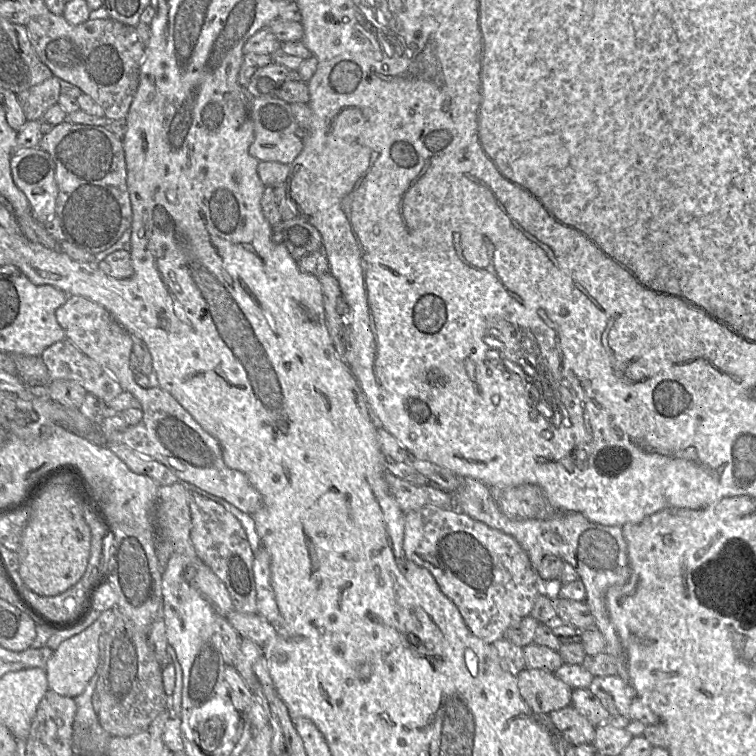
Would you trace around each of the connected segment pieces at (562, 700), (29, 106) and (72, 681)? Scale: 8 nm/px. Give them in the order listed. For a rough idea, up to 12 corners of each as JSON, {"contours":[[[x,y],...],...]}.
{"contours":[[[525,668],[516,676],[534,712],[571,704],[573,688],[554,672]],[[50,79],[17,94],[28,121],[58,103],[60,80]],[[106,610],[63,641],[45,668],[49,689],[74,698],[96,671]]]}

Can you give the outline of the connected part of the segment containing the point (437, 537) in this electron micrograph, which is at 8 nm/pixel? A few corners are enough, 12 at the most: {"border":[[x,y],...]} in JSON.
{"border":[[457,509],[405,512],[403,549],[486,643],[530,615],[520,544]]}

